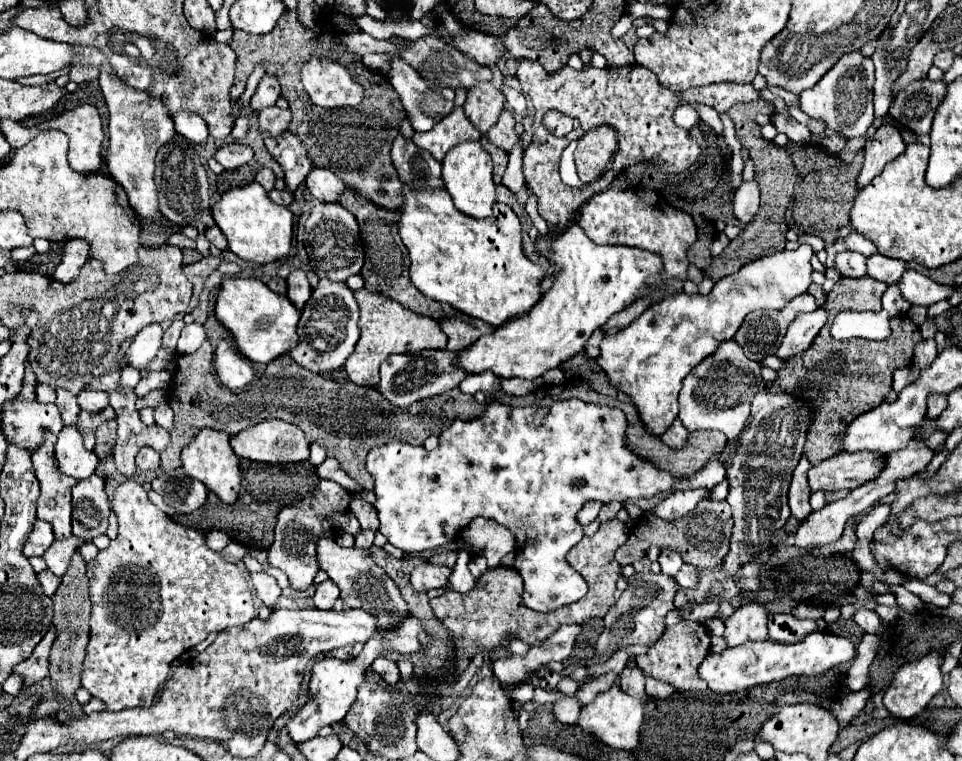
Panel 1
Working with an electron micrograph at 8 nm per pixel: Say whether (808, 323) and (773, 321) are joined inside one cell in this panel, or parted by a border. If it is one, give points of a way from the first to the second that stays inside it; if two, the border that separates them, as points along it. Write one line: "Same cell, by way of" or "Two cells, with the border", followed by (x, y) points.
Two cells, with the border (776, 355), (791, 322), (799, 314), (814, 312), (818, 308)

